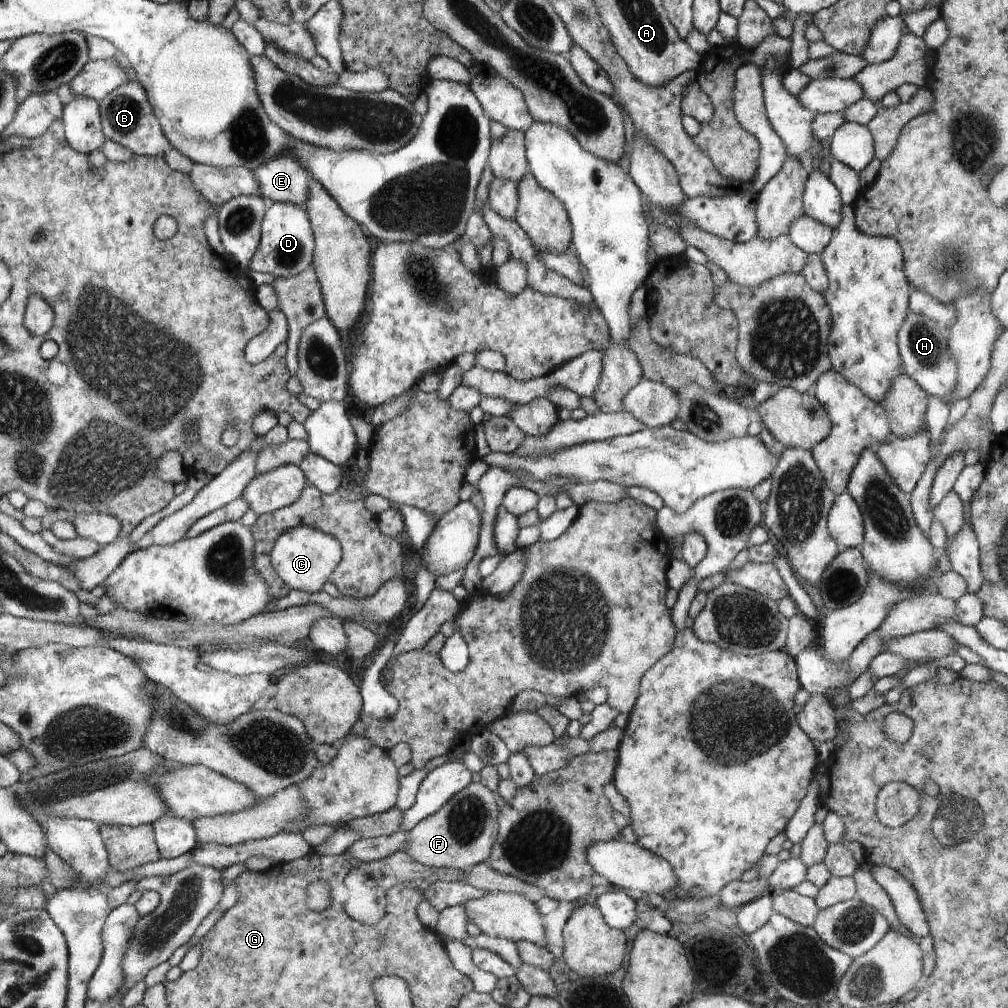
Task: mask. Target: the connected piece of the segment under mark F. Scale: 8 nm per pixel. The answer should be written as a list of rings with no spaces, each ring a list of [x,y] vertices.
[[[472,782],[454,794],[438,812],[424,818],[408,832],[404,854],[424,866],[462,872],[489,861],[499,826],[496,796],[484,784]]]

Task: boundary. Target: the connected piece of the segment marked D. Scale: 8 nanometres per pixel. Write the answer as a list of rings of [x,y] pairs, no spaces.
[[[274,202],[266,205],[261,223],[261,240],[254,254],[249,270],[260,274],[272,274],[276,278],[290,278],[304,272],[313,262],[314,236],[307,212],[300,206],[288,202]]]

